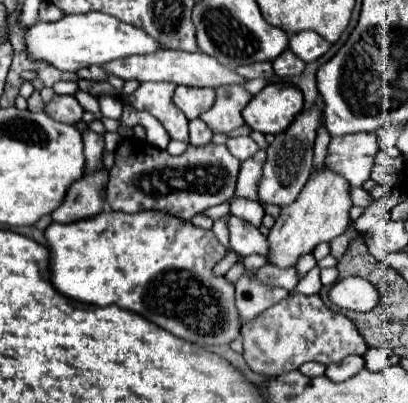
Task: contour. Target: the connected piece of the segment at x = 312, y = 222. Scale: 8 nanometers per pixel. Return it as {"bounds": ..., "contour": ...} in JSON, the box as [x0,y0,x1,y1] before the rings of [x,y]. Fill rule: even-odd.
{"bounds":[269,166,353,268],"contour":[[[329,166],[315,170],[297,200],[289,206],[281,208],[279,218],[275,220],[271,232],[269,232],[269,244],[271,244],[271,256],[269,262],[287,268],[293,266],[297,256],[303,252],[311,252],[321,242],[331,242],[333,238],[341,236],[349,226],[349,210],[353,202],[349,196],[349,184],[347,180],[333,172]]]}

